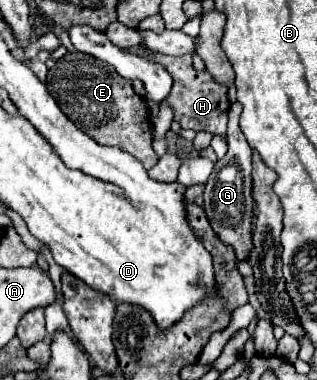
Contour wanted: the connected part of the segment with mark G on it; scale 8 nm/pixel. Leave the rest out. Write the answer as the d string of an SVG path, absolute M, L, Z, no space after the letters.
M234 102L230 106L230 112L228 112L228 132L226 132L228 152L226 152L224 158L220 158L214 164L214 170L212 170L212 174L210 174L208 182L206 182L206 188L204 188L204 210L206 210L206 216L210 220L210 226L218 234L218 238L224 244L228 244L228 246L234 248L236 260L248 260L248 252L252 250L252 218L254 218L254 200L252 200L252 148L248 146L244 134L240 132L240 126L238 126L240 112L242 112L242 106L238 102Z

